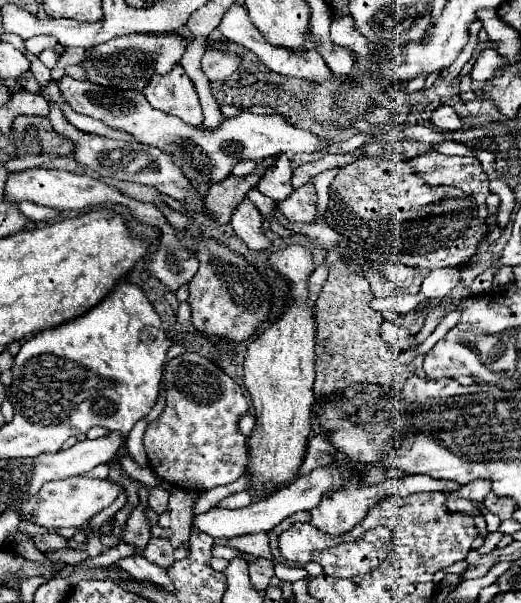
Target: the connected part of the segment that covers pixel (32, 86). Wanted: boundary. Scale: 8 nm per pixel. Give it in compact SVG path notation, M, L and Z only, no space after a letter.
M27 71L26 73L23 73L20 76L19 81L24 90L30 93L40 93L41 86L38 83L38 81L35 79L31 71Z

